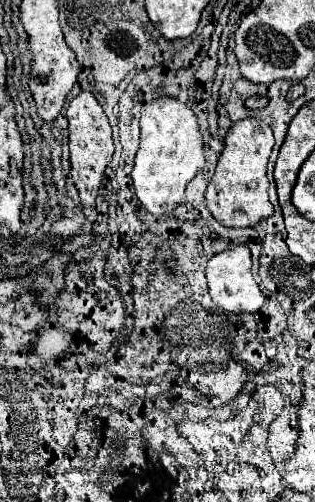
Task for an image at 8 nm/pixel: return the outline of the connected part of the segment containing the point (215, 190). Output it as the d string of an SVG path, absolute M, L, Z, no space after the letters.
M250 117L236 121L226 133L216 173L212 175L204 195L208 211L224 227L254 227L274 213L274 207L268 199L268 177L266 177L266 165L272 147L274 147L272 129L262 119Z

